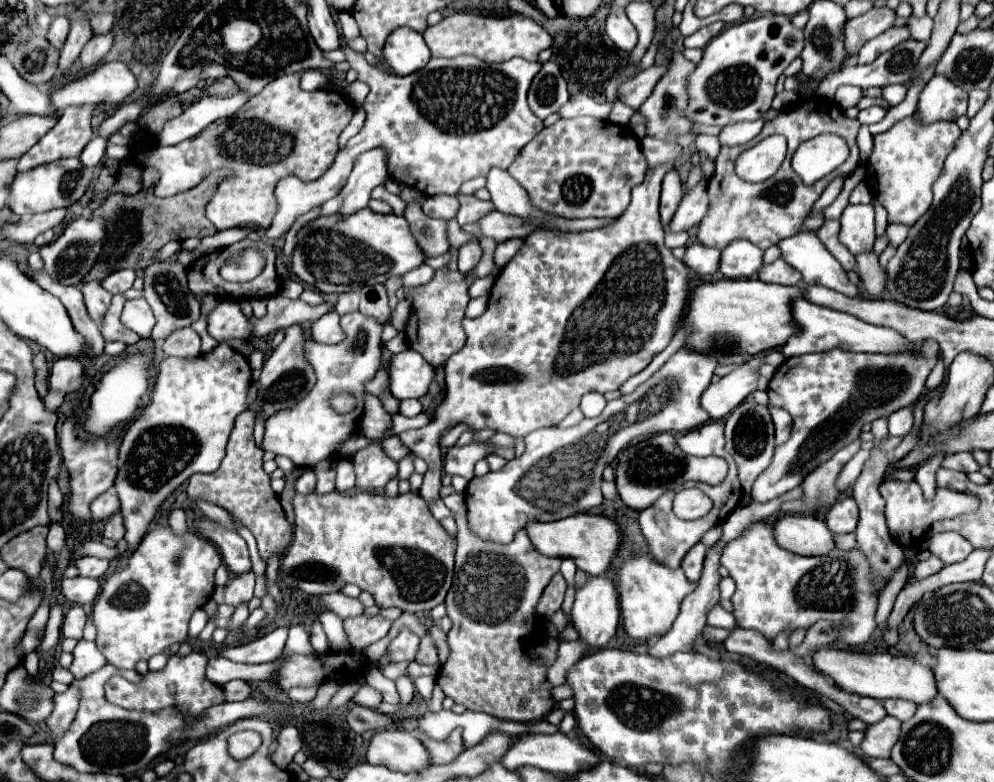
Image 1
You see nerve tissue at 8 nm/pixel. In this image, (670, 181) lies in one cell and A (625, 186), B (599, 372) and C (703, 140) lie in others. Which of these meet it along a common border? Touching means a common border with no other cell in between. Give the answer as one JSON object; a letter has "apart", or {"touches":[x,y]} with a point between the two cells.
{"A":"apart","B":{"touches":[660,197]},"C":"apart"}

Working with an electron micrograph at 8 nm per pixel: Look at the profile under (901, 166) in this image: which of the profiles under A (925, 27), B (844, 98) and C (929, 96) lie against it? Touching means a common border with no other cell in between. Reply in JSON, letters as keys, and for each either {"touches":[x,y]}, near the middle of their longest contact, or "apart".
{"A":"apart","B":"apart","C":{"touches":[933,121]}}

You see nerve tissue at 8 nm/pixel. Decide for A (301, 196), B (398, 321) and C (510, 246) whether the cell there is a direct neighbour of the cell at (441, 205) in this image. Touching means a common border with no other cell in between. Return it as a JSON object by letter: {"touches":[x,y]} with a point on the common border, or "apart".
{"A":{"touches":[439,194]},"B":"apart","C":"apart"}

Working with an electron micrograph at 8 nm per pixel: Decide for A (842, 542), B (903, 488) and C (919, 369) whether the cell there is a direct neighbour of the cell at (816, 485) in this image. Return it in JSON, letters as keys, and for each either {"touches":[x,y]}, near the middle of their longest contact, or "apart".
{"A":"apart","B":"apart","C":{"touches":[827,461]}}

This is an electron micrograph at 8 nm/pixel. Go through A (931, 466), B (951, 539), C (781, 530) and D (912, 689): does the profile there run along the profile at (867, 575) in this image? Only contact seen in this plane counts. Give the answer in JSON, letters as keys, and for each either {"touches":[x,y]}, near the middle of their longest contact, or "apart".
{"A":"apart","B":"apart","C":{"touches":[792,551]},"D":{"touches":[844,648]}}

